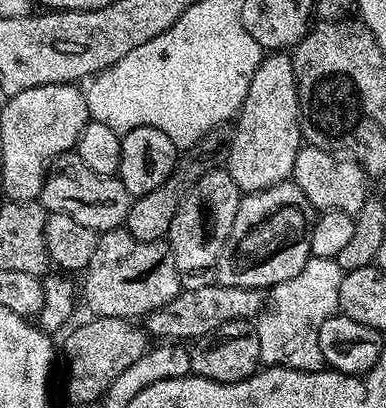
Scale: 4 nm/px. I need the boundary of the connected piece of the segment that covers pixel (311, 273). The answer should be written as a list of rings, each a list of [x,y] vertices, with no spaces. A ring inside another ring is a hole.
[[[312,256],[305,266],[301,266],[301,274],[293,274],[293,278],[266,293],[265,307],[254,321],[257,342],[261,346],[259,358],[264,365],[306,372],[324,371],[319,324],[340,311],[339,291],[344,275],[338,259]]]

